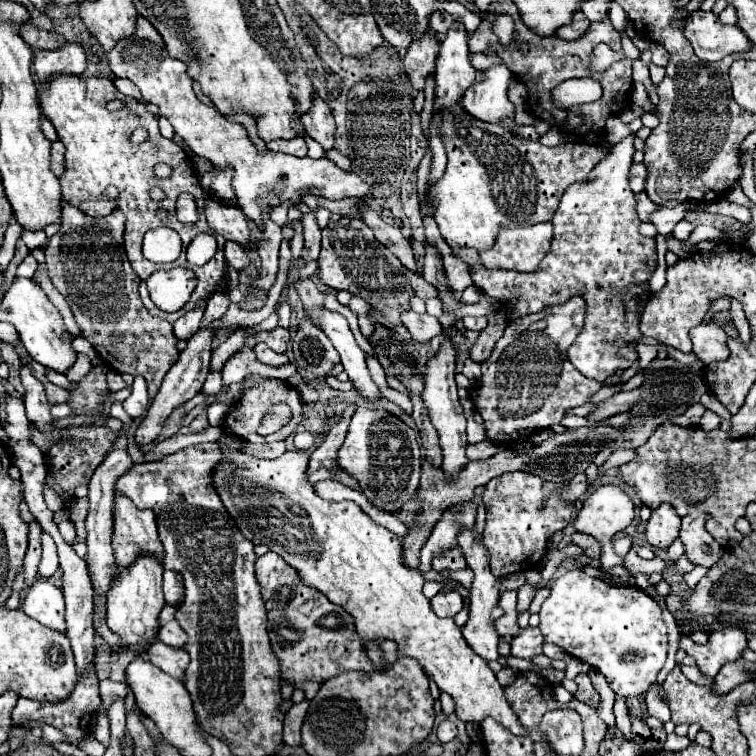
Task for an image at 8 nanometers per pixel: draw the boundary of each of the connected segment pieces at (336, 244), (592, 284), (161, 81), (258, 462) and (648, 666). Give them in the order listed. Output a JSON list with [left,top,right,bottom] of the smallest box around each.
[[320,217,414,341],[452,133,656,381],[104,15,370,227],[212,447,526,735],[538,569,668,697]]

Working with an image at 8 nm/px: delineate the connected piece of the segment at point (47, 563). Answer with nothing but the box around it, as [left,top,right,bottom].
[38,533,58,573]

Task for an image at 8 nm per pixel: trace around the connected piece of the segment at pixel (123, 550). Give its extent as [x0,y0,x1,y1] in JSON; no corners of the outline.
[112,493,162,567]

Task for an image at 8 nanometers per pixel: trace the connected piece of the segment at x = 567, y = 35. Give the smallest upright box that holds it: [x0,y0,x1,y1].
[556,11,590,39]

